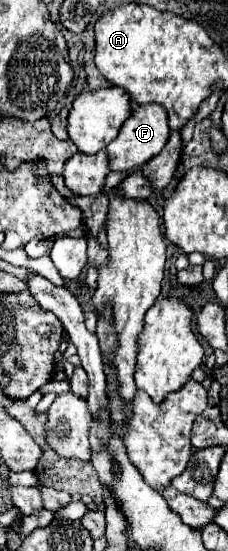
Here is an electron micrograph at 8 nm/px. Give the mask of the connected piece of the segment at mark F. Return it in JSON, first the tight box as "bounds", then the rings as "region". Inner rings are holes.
{"bounds":[108,106,170,172],"region":[[[138,106],[132,116],[124,122],[120,128],[120,134],[116,140],[108,144],[108,166],[114,172],[132,172],[140,166],[144,166],[150,158],[154,158],[166,144],[170,136],[166,110],[162,106]]]}

